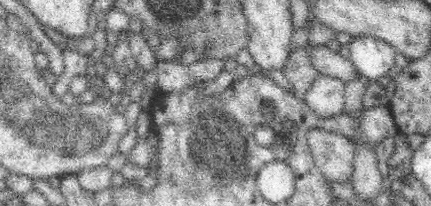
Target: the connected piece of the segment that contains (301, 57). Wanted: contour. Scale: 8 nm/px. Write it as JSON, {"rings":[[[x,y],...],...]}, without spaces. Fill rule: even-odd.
{"rings":[[[307,45],[300,51],[296,51],[294,55],[289,55],[281,70],[286,81],[290,84],[291,93],[300,101],[305,99],[306,93],[319,75],[309,61],[307,47],[310,46]]]}

